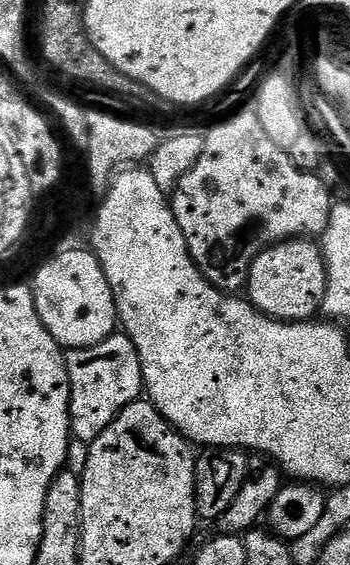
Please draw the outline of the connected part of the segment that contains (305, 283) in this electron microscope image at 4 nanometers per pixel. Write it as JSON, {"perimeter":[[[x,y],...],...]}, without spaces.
{"perimeter":[[[307,237],[287,239],[283,243],[276,243],[274,247],[268,247],[255,258],[251,272],[247,275],[245,295],[261,314],[269,316],[270,319],[282,319],[285,323],[311,321],[320,314],[327,288],[327,267],[323,264],[322,250],[311,243],[314,242]]]}

